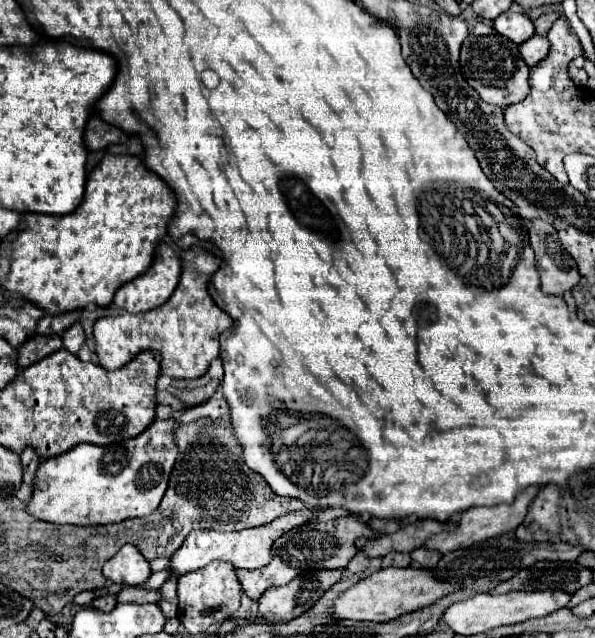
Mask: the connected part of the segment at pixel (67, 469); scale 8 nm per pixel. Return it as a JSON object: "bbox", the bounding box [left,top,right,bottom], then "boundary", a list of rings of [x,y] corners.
{"bbox":[27,418,179,526],"boundary":[[[155,418],[145,432],[125,440],[123,448],[121,444],[97,446],[85,442],[45,460],[35,476],[35,492],[27,504],[29,512],[39,520],[83,526],[149,516],[159,506],[179,456],[173,426],[173,418]]]}

